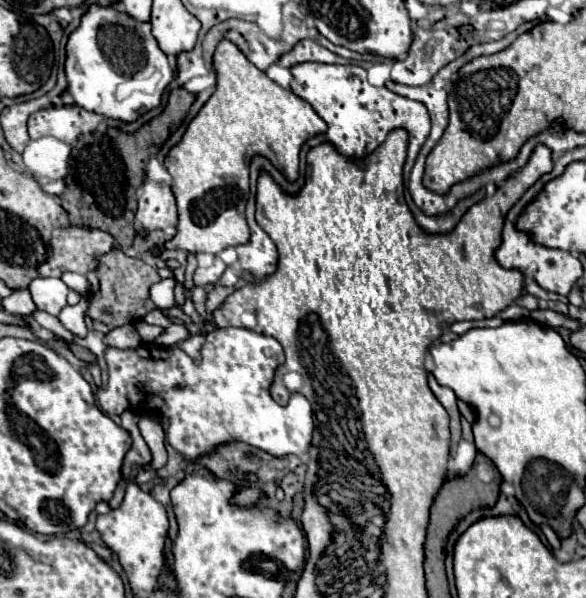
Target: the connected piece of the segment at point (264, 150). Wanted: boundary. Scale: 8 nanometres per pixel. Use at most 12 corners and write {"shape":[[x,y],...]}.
{"shape":[[228,39],[170,149],[166,249],[250,241],[250,161],[290,183],[324,121]]}

